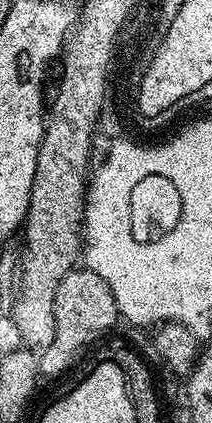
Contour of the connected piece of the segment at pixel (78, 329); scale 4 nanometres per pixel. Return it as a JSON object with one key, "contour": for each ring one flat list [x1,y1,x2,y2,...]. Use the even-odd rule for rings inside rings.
{"contour":[[73,269,61,281,61,285,57,285,53,317,53,343,49,345,49,349,45,349,39,366,40,376,43,377,65,374,78,361,83,347,89,346,94,339,101,338,114,325,115,319,120,318,120,313,109,285,105,285,105,281,97,277,97,273,86,269]]}

